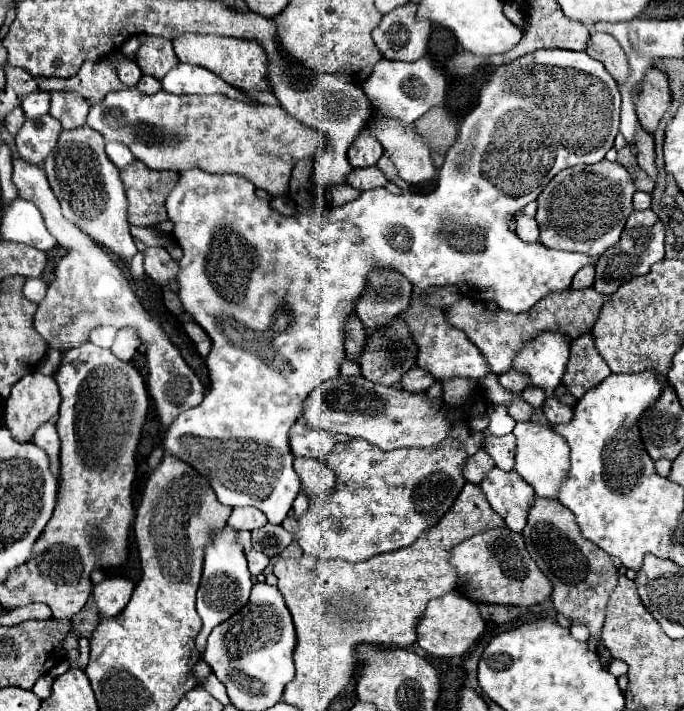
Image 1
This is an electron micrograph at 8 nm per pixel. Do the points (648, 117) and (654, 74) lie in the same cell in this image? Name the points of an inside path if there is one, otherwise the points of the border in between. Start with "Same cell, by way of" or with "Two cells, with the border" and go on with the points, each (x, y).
Same cell, by way of (647, 87)

